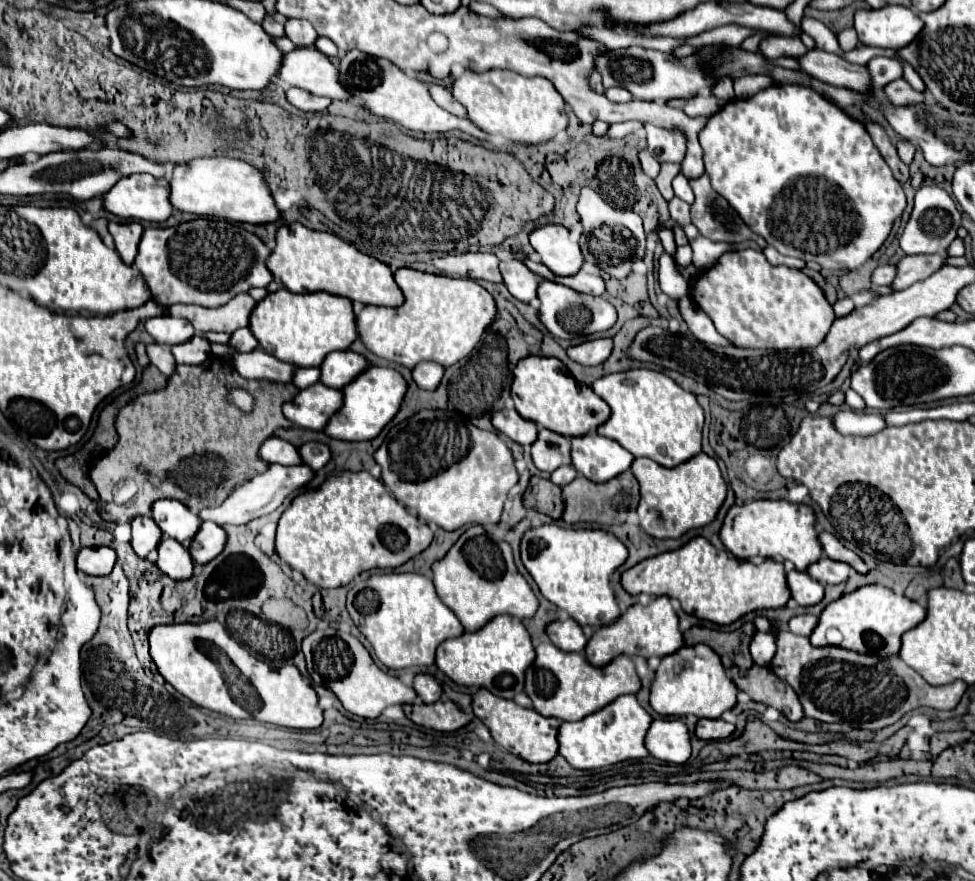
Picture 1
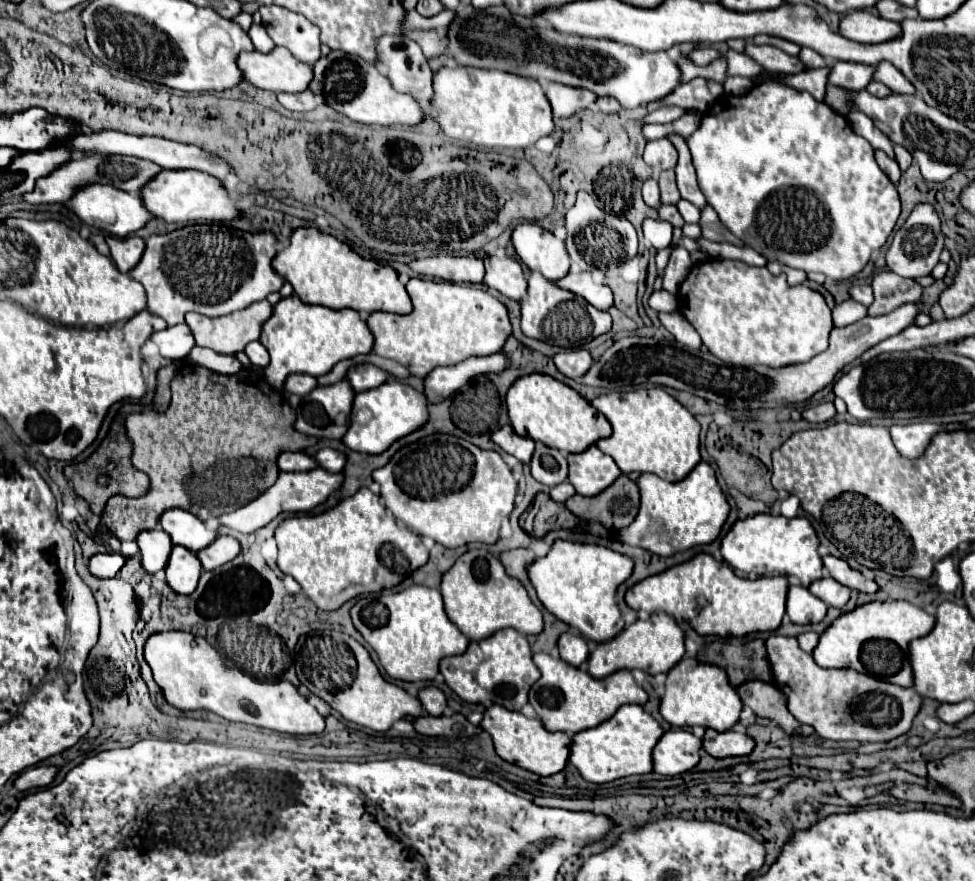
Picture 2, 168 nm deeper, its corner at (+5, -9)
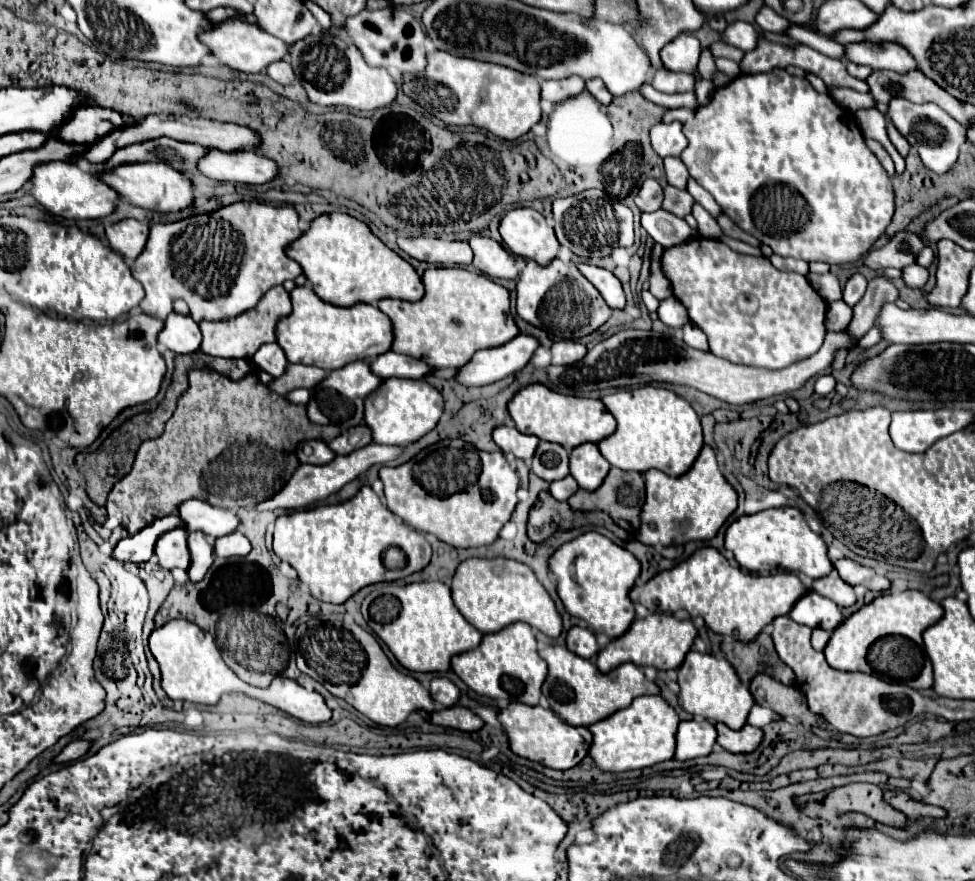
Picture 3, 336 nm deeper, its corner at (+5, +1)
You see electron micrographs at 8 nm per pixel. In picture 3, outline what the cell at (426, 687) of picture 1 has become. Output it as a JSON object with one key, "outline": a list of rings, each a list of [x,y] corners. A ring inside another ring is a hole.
{"outline":[[[436,677],[430,683],[430,695],[442,707],[454,707],[460,699],[460,689],[446,677]]]}

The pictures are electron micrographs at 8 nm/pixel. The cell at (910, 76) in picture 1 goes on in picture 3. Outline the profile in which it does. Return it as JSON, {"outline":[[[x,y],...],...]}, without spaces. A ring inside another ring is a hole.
{"outline":[[[848,43],[844,45],[844,59],[854,61],[858,65],[868,65],[872,69],[890,69],[898,73],[908,73],[916,69],[916,59],[912,53],[898,43]]]}

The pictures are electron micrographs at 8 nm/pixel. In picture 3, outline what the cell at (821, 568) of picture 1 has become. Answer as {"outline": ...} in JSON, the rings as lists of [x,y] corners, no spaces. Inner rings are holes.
{"outline":[[[832,571],[830,575],[826,575],[822,579],[816,579],[812,583],[812,589],[816,593],[820,593],[822,597],[832,599],[840,607],[850,607],[850,605],[856,603],[856,595],[854,595],[852,585],[848,585],[846,581],[842,581],[838,577],[838,571]]]}

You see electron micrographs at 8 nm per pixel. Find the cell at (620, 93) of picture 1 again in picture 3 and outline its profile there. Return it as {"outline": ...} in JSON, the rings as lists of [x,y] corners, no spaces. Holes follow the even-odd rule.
{"outline":[[[590,79],[590,81],[586,81],[586,89],[588,89],[600,103],[610,103],[610,101],[612,101],[612,95],[608,93],[608,89],[602,85],[600,79]]]}

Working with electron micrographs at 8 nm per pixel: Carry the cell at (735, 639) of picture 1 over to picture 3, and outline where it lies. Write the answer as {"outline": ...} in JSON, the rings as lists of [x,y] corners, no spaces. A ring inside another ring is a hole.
{"outline":[[[760,633],[750,643],[742,643],[736,639],[724,639],[722,651],[726,653],[726,659],[736,669],[736,673],[744,685],[748,685],[752,681],[752,677],[758,673],[770,673],[770,677],[778,679],[780,683],[794,685],[796,675],[776,655],[772,637],[768,633]]]}

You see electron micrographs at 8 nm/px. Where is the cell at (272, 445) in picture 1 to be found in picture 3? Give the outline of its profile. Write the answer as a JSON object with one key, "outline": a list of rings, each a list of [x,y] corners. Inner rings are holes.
{"outline":[[[304,441],[298,445],[298,459],[310,465],[326,465],[334,459],[334,451],[324,441]]]}

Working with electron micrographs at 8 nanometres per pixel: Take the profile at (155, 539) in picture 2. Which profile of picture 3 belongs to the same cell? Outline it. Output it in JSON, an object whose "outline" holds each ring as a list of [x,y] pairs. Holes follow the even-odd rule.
{"outline":[[[176,529],[164,533],[156,545],[156,557],[160,567],[164,569],[188,569],[190,567],[190,551],[188,551],[188,533],[184,529]]]}

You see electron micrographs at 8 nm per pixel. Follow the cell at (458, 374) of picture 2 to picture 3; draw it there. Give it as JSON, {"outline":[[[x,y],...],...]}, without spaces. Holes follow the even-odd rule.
{"outline":[[[518,335],[506,345],[482,349],[474,353],[470,365],[464,365],[456,377],[462,385],[490,385],[526,367],[532,353],[538,347],[538,339],[532,335]]]}

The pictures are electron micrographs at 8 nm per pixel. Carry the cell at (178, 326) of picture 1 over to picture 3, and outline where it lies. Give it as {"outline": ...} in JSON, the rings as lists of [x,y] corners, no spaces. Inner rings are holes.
{"outline":[[[170,313],[164,329],[158,334],[157,347],[159,351],[174,351],[180,355],[200,351],[202,333],[198,323],[192,321],[190,315]]]}

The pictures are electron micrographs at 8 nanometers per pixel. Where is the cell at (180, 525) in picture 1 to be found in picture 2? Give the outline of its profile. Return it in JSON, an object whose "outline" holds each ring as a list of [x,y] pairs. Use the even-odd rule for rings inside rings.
{"outline":[[[182,509],[164,511],[158,525],[170,535],[174,545],[182,545],[188,551],[200,551],[216,539],[216,531],[208,529],[198,517]]]}

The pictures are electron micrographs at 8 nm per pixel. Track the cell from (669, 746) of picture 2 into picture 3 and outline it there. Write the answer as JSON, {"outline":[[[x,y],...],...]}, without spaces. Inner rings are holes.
{"outline":[[[706,719],[682,721],[676,737],[676,755],[678,761],[688,761],[696,757],[706,757],[712,753],[716,743],[716,727]]]}

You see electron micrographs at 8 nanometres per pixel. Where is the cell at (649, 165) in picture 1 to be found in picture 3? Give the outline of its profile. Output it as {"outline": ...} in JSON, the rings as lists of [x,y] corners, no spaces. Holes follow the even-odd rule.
{"outline":[[[644,181],[638,195],[634,197],[634,203],[640,211],[658,211],[662,207],[662,187],[658,185],[658,181]]]}

